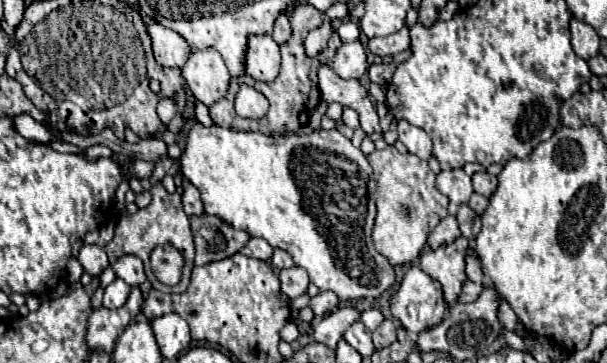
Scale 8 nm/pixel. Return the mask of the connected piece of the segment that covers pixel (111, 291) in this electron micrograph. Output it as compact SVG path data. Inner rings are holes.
M116 278L112 284L106 286L106 290L104 290L104 302L102 304L104 304L104 308L110 308L110 310L120 308L120 306L124 306L128 294L130 294L130 286L124 280Z

